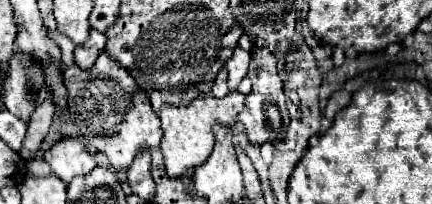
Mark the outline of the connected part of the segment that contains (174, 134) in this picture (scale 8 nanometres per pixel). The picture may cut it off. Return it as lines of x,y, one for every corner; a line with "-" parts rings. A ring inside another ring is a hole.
230,91
226,97
216,99
212,93
206,95
198,95
190,105
186,107
162,107
160,109
160,121
162,121
162,155
164,155
164,165
166,165
166,173
172,179
180,179
184,177
188,171
192,171
194,167
202,165
212,147
214,147
214,133
212,127
216,123
230,127
240,111
244,107
244,95
238,91

